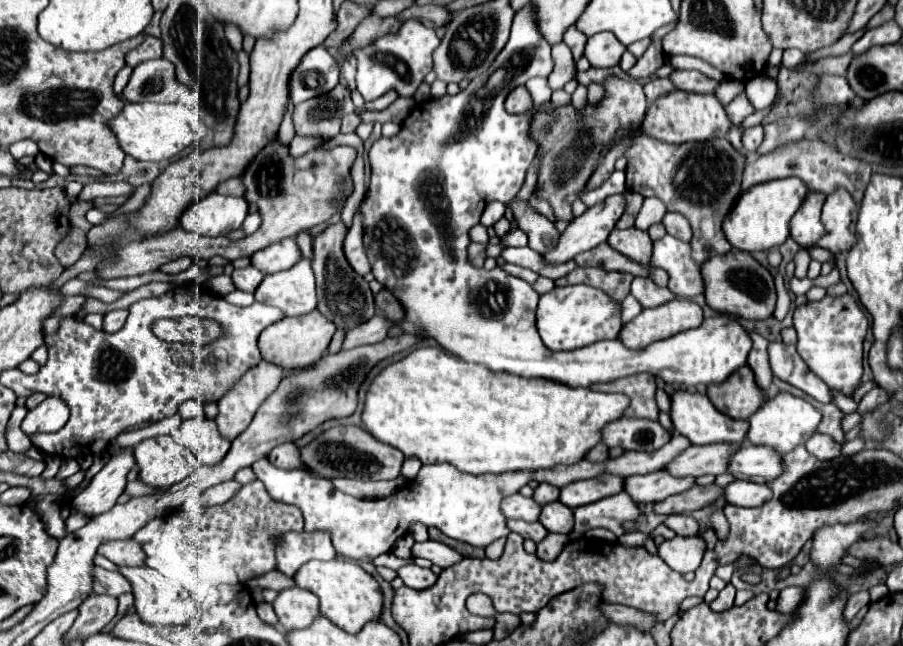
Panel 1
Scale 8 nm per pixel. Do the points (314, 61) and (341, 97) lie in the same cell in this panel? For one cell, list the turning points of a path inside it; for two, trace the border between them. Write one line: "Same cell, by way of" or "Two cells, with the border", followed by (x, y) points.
Two cells, with the border (294, 105), (331, 92), (331, 90), (338, 86), (339, 82)

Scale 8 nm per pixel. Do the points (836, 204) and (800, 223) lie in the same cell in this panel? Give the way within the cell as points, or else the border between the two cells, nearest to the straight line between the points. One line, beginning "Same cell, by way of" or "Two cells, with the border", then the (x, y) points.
Two cells, with the border (814, 246), (817, 243), (817, 240), (820, 240), (825, 235), (825, 227), (821, 222), (821, 214), (823, 206), (826, 202), (826, 195)

